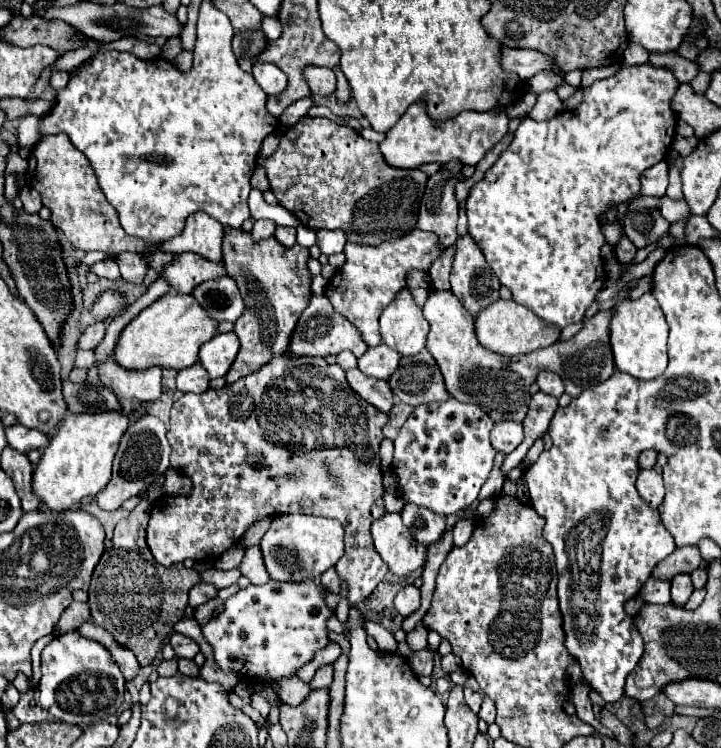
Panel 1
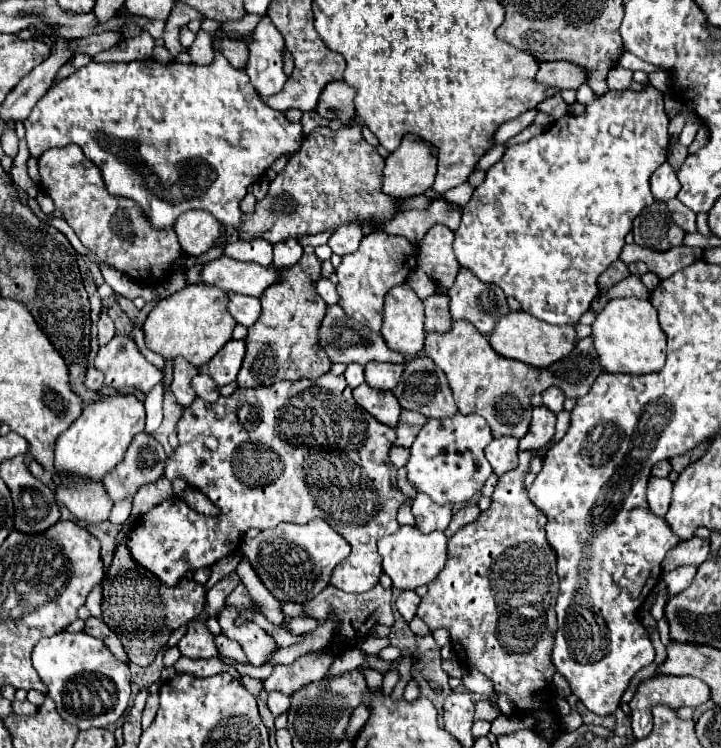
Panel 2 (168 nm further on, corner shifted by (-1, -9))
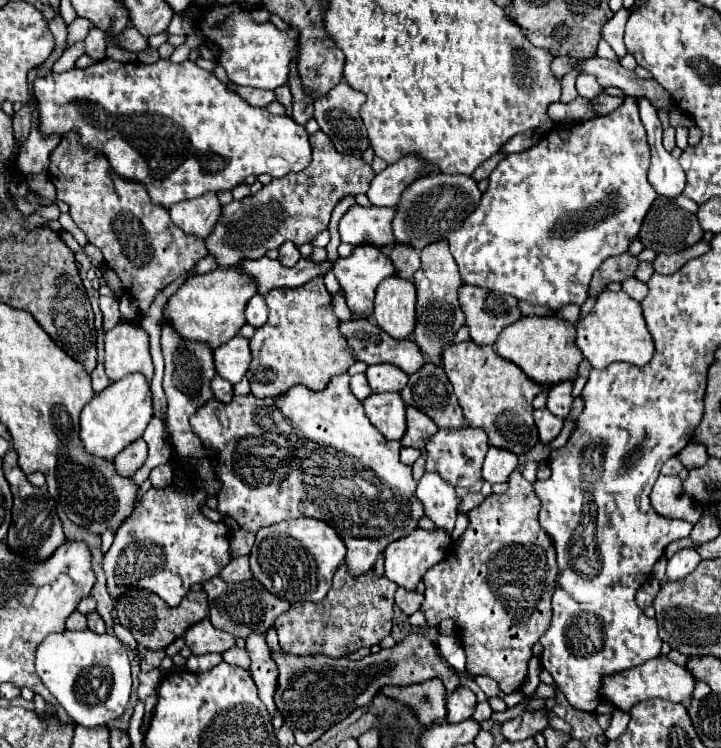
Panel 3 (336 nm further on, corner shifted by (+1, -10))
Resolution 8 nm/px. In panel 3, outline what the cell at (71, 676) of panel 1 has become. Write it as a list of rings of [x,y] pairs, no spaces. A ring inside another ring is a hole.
[[[92,630],[50,634],[36,652],[36,672],[52,696],[80,726],[92,728],[108,724],[124,712],[130,698],[130,660],[122,640],[112,634],[96,634]]]

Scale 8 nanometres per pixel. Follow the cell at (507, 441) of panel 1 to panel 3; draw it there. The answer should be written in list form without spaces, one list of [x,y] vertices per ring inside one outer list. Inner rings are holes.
[[[490,448],[482,466],[482,478],[488,480],[490,484],[508,482],[516,466],[518,466],[516,454],[508,450],[500,450],[500,448]]]

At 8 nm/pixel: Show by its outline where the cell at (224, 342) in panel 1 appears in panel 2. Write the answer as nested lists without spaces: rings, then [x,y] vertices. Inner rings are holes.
[[[228,341],[218,353],[214,359],[210,359],[208,363],[208,375],[216,381],[218,387],[222,385],[228,385],[236,379],[238,371],[240,371],[240,365],[242,365],[242,359],[244,359],[244,341]]]

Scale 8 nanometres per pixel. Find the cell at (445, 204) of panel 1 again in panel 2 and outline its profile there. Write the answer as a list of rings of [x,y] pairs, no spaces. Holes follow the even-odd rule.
[[[434,225],[418,243],[418,265],[440,285],[440,291],[446,293],[454,283],[454,277],[460,269],[454,257],[454,233],[444,225]]]

